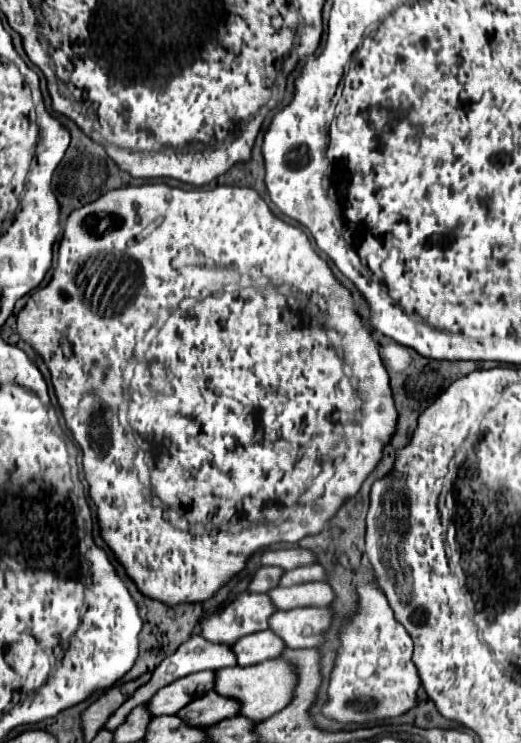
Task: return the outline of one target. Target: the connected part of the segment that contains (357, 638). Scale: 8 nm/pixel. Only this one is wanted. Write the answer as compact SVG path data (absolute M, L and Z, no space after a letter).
M363 582L359 586L359 614L351 620L351 624L343 628L341 640L343 644L339 648L329 682L329 692L327 692L329 700L321 708L325 716L335 718L339 722L380 722L385 718L401 716L415 706L417 688L421 686L421 680L411 660L413 640L407 634L407 630L399 622L395 622L389 602L375 582L369 586L367 582Z

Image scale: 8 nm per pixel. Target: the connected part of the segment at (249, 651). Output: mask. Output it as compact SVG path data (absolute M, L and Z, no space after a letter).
M263 630L257 634L243 636L241 640L235 642L233 648L237 654L239 666L253 666L263 660L279 658L287 646L273 630Z

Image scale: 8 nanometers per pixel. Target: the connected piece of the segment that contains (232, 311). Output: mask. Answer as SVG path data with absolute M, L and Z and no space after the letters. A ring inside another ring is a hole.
M157 180L157 181L151 181L151 182L149 182L149 183L147 183L147 184L143 184L143 185L141 185L141 186L127 186L127 188L115 188L115 190L111 190L111 192L105 192L105 194L103 194L103 196L101 196L101 198L99 198L99 200L95 200L95 202L91 202L91 204L85 204L85 206L81 206L81 208L77 208L77 210L73 210L73 212L71 212L71 214L69 214L69 218L67 218L67 222L65 222L65 228L63 228L63 238L61 238L61 242L59 242L59 256L57 256L57 268L55 268L55 272L53 272L53 278L51 278L51 282L49 282L49 284L47 284L47 286L45 286L45 288L39 288L39 290L35 290L35 292L33 292L33 294L31 294L31 296L29 296L29 300L27 300L27 304L25 304L25 308L23 308L23 310L21 310L21 312L19 312L19 314L17 314L17 330L19 330L19 336L21 336L21 340L25 340L25 342L27 342L27 344L31 344L31 348L33 348L33 350L35 350L35 352L37 352L37 354L39 354L39 356L41 356L41 358L43 358L43 362L45 362L45 364L47 364L47 368L49 368L49 372L51 372L51 382L53 382L53 388L55 388L55 396L57 396L57 402L59 402L59 406L61 406L61 412L63 412L63 418L65 418L65 422L67 422L67 428L69 428L69 430L71 430L71 434L73 434L73 438L75 438L75 440L77 440L77 444L79 444L79 446L81 446L81 450L83 450L83 468L85 468L85 480L87 480L87 482L89 482L89 496L91 496L91 500L93 500L93 504L95 504L95 508L97 508L97 520L99 520L99 530L101 530L101 538L103 538L103 540L105 540L105 544L107 544L107 546L109 546L109 548L111 548L111 552L113 552L113 554L115 554L115 558L117 558L117 562L119 562L119 564L121 564L121 566L123 566L123 568L125 568L125 574L127 574L127 576L129 576L129 578L131 578L131 580L133 580L133 582L135 582L135 586L137 586L137 588L139 588L139 592L141 592L141 594L143 594L143 596L147 596L147 598L151 598L151 600L159 600L159 602L163 602L163 604L169 604L169 606L177 606L177 604L197 604L197 602L207 602L207 600L209 600L209 598L211 598L211 596L213 596L213 594L215 594L215 592L217 592L217 590L219 590L219 588L221 588L221 586L225 586L225 584L227 584L227 582L229 582L229 580L231 580L231 578L233 578L233 576L235 576L235 574L239 574L239 572L241 572L241 570L245 570L245 566L247 566L247 560L249 560L249 558L251 558L251 556L253 556L253 554L255 554L255 552L259 552L259 550L265 550L265 548L269 548L269 546L271 546L271 544L277 544L277 542L289 542L289 544L293 544L293 542L299 542L299 540L301 540L301 538L305 538L305 536L311 536L311 534L319 534L319 532L321 532L321 530L323 530L323 526L325 526L325 524L327 524L327 522L329 522L329 520L331 520L331 518L333 518L333 516L335 516L335 514L337 514L337 510L339 510L339 508L341 508L341 506L343 506L343 502L345 502L345 500L347 500L347 498L351 498L351 496L355 496L355 494L357 494L357 492L359 492L359 488L361 488L361 484L363 484L363 482L365 482L365 478L367 478L367 476L369 476L369 474L371 474L371 472L373 472L373 470L375 470L375 468L377 468L377 464L379 464L379 462L381 462L381 458L383 458L383 448L385 448L385 446L387 446L387 444L389 444L389 442L391 442L391 438L393 438L393 434L395 434L395 428L397 428L397 410L395 410L395 402L393 402L393 394L391 394L391 388L389 388L389 374L387 374L387 370L385 370L385 366L383 366L383 362L381 362L381 358L379 358L379 348L377 348L377 342L375 342L375 340L373 340L373 336L371 336L371 332L369 332L369 330L367 330L367 328L365 328L365 326L363 326L363 320L361 320L361 316L359 316L359 314L358 314L358 312L357 312L357 310L356 310L356 306L355 306L355 300L354 300L354 298L353 298L353 296L352 296L352 294L351 294L351 292L349 292L349 290L347 290L347 288L345 288L345 286L341 286L341 282L339 282L339 280L337 280L337 278L335 278L335 276L333 276L333 272L331 272L331 268L329 268L329 264L327 264L327 260L323 260L323 258L321 258L321 256L319 256L319 254L317 254L317 252L315 252L315 250L313 250L313 246L311 246L311 242L309 242L309 238L307 238L307 236L305 236L305 232L303 232L303 230L301 230L301 228L297 228L297 226L293 226L293 224L287 224L287 222L283 222L283 220L281 220L281 218L277 218L277 216L275 216L275 214L273 214L273 212L271 212L271 210L269 210L269 206L267 206L267 204L265 204L265 200L263 200L263 198L261 198L261 196L259 196L259 194L257 194L257 192L255 192L255 190L253 190L253 188L241 188L241 186L217 186L217 188L209 188L209 187L208 187L208 188L194 188L194 189L193 189L193 190L184 190L184 189L181 189L181 188L178 188L178 187L170 187L170 186L169 186L169 185L168 185L168 184L167 184L167 183L166 183L166 182L164 182L164 181L161 181L161 180ZM228 285L230 285L230 287L231 287L231 286L232 286L232 289L233 289L233 287L235 287L235 286L236 286L236 289L239 289L239 288L240 288L240 287L241 287L241 288L242 288L242 290L237 290L237 292L224 292L224 290L225 290L225 288L226 288L226 287L227 287L227 286L228 286ZM270 288L276 288L276 290L277 290L277 291L278 291L278 292L280 292L280 293L281 293L281 294L283 294L283 295L284 295L284 296L285 296L285 300L286 300L286 306L285 306L285 302L283 302L283 300L281 300L281 298L279 298L279 296L277 296L277 294L271 294L271 292L270 292ZM190 293L202 293L202 300L201 300L201 302L197 302L197 304L195 304L195 306L193 306L193 308L191 308L191 310L189 310L189 311L187 311L187 310L185 310L185 309L184 309L184 308L177 308L177 304L179 304L179 300L182 300L182 299L184 299L184 298L187 298L187 297L188 297L188 296L189 296L189 297L190 297ZM308 305L309 305L309 306L310 306L310 305L314 305L314 306L316 306L316 307L317 307L317 308L318 308L318 310L319 310L319 315L320 315L320 317L321 317L321 319L322 319L322 321L323 321L323 324L319 324L319 322L317 322L317 320L316 320L316 318L310 318L310 317L309 317L309 316L308 316L308 315L306 315L306 314L304 314L304 313L303 313L303 310L304 310L304 308L305 308L305 307L307 307L307 306L308 306ZM157 310L159 310L159 315L158 315L158 320L157 320L157 322L163 322L163 326L161 326L161 328L159 328L159 332L157 332L157 336L155 336L155 340L153 340L153 342L151 342L151 346L149 346L149 350L147 350L147 352L145 352L145 358L143 358L143 360L139 360L139 346L140 346L140 343L142 343L142 342L143 342L143 340L144 340L144 338L145 338L145 336L146 336L146 334L145 334L145 332L147 332L147 330L149 330L149 328L151 328L151 324L153 324L153 316L155 316L155 314L157 314ZM327 328L328 328L328 329L333 329L333 330L337 330L337 332L338 332L338 333L339 333L339 334L340 334L340 335L341 335L341 342L340 342L340 343L341 343L341 349L342 349L342 351L343 351L343 352L345 352L345 359L346 359L346 362L347 362L347 363L349 363L349 364L351 364L351 368L348 368L348 367L347 367L347 366L346 366L346 367L345 367L345 366L344 366L344 361L343 361L343 358L341 358L341 356L339 356L339 354L337 354L337 352L335 352L335 350L333 350L333 346L331 346L331 344L329 344L329 336L328 336L328 335L327 335ZM133 348L135 348L135 353L136 353L136 356L137 356L137 358L136 358L136 360L134 360L134 361L132 361L132 362L130 362L130 363L129 363L129 364L128 364L128 365L127 365L127 366L126 366L126 367L125 367L125 368L124 368L124 370L123 370L123 373L122 373L122 382L121 382L121 368L123 368L123 366L125 366L125 364L127 364L127 362L129 362L129 360L131 360L131 358L133 358ZM117 408L119 408L119 410L118 410L118 415L119 415L119 412L120 412L120 410L125 410L125 409L127 409L127 412L128 412L128 413L127 413L127 414L128 414L128 416L118 416L118 422L117 422ZM357 412L359 412L359 414L358 414L358 417L357 417L357 444L353 444L353 446L351 446L351 448L349 448L349 450L348 450L348 448L346 448L346 447L347 447L347 446L343 446L343 447L344 447L344 455L343 455L343 457L345 457L345 458L341 458L341 457L342 457L342 456L341 456L341 454L338 454L338 451L339 451L339 449L338 449L338 448L337 448L337 446L339 446L339 444L341 444L341 440L343 440L343 436L345 436L345 432L343 432L343 426L345 426L345 424L347 424L347 422L353 422L353 420L355 420L355 416L357 416ZM135 438L137 438L137 440L139 440L139 442L147 442L147 444L149 444L149 452L151 452L151 458L153 458L153 464L155 464L155 468L152 468L152 467L149 467L149 463L148 463L148 462L147 462L147 461L146 461L146 458L145 458L145 457L146 457L146 452L147 452L147 451L144 451L144 449L142 449L142 446L139 446L139 445L138 445L138 444L137 444L137 441L136 441L136 439L135 439ZM333 448L337 448L337 449L335 449L335 451L333 451L333 452L334 452L334 453L332 453L332 454L331 454L331 455L329 455L329 456L328 456L328 457L329 457L329 462L328 462L328 460L327 460L327 461L326 461L326 460L325 460L325 462L323 462L323 464L322 464L322 465L321 465L321 464L320 464L320 459L319 459L319 458L320 458L320 457L319 457L319 456L321 456L321 454L329 454L329 452L331 452L331 450L333 450ZM151 499L154 499L154 500L156 500L156 501L157 501L157 502L159 502L159 505L158 505L158 506L156 506L156 507L160 507L160 508L151 508ZM164 504L167 504L167 506L181 506L181 508L182 508L182 509L181 509L181 510L180 510L180 511L178 511L178 512L173 512L173 514L170 514L170 516L167 516L167 519L168 519L168 521L169 521L169 522L177 522L177 523L170 523L170 524L169 524L169 522L167 522L167 520L165 520L165 514L163 514L163 510L164 510L164 509L163 509L163 507L164 507ZM296 504L298 504L298 505L307 505L307 506L297 506L297 510L295 510L295 512L293 512L293 514L291 514L291 518L289 518L289 517L290 517L290 513L289 513L289 512L288 512L288 511L283 511L283 508L282 508L282 507L284 507L284 506L286 506L286 507L290 507L290 506L293 506L293 505L296 505ZM226 524L227 524L227 525L228 525L228 527L229 527L229 531L228 531L228 532L224 532L224 529L225 529L225 525L226 525Z

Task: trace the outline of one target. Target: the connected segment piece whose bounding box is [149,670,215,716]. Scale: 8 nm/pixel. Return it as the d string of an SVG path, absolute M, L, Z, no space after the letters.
M195 672L191 676L179 678L167 688L161 688L149 702L151 714L163 716L163 714L177 714L181 708L185 708L189 702L197 700L205 692L211 692L215 686L215 672Z

